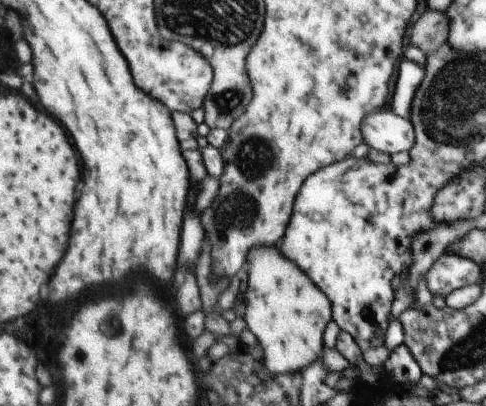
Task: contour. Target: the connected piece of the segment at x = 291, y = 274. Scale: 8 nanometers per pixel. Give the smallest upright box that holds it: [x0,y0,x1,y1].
[244,247,333,377]

